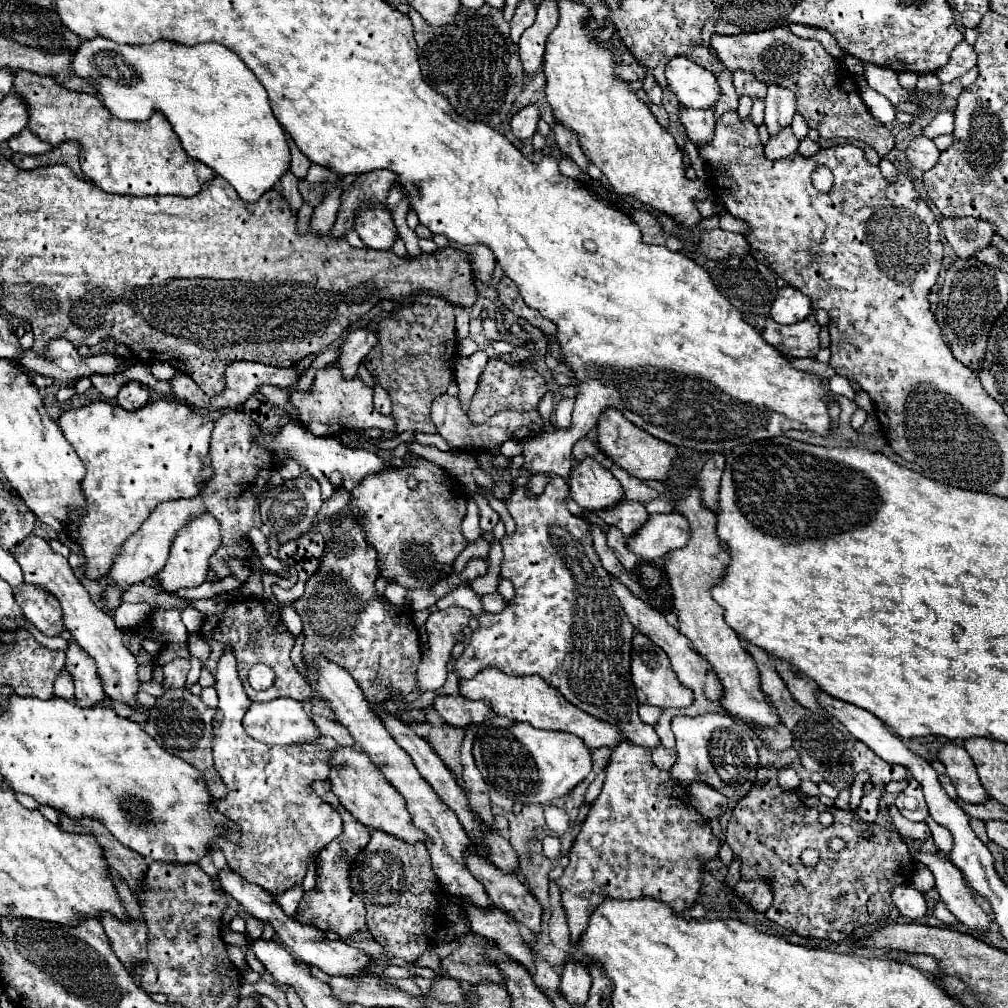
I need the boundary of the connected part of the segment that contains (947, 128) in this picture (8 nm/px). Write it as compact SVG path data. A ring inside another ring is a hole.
M942 110L942 112L924 128L924 136L934 138L934 136L940 136L940 134L952 134L952 130L954 130L952 112Z

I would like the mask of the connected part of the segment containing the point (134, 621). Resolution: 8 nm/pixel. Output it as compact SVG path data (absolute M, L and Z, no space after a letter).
M145 602L140 604L122 603L114 613L116 627L122 632L132 629L141 624L151 611L151 607Z

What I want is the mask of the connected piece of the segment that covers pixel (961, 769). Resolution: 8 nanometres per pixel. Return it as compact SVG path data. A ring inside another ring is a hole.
M956 742L942 744L942 748L938 750L938 760L944 764L946 774L956 786L958 798L962 798L964 802L972 802L972 804L978 804L988 798L986 790L982 788L978 780L974 762L962 746L958 746Z

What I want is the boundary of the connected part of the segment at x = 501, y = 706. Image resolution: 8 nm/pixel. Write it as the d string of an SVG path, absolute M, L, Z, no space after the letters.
M484 668L474 678L462 680L460 678L460 694L468 700L486 700L490 702L494 714L506 716L514 722L528 722L534 728L542 730L564 730L570 734L576 734L586 742L588 748L600 748L600 746L616 746L626 736L608 722L602 722L584 710L574 708L558 690L554 690L550 684L546 684L540 676L508 676L504 672L498 672L496 668Z

